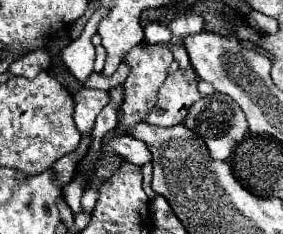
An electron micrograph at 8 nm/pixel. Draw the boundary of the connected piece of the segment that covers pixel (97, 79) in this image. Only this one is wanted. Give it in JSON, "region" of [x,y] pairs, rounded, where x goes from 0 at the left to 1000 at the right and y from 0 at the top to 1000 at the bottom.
{"region":[[[428,274],[399,325],[364,325],[364,316],[329,308],[329,316],[307,333],[300,368],[307,368],[307,376],[329,376],[329,385],[385,385],[385,376],[428,359],[435,333],[449,333],[449,282]]]}

